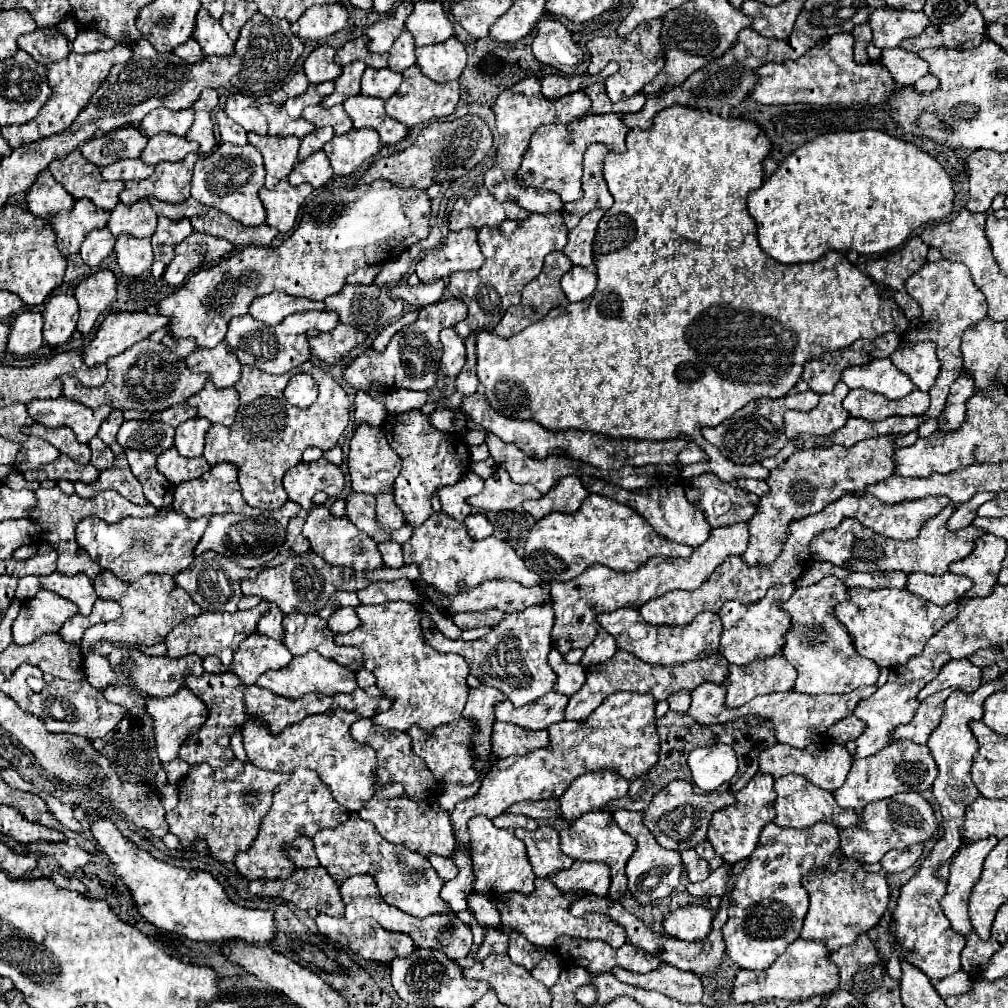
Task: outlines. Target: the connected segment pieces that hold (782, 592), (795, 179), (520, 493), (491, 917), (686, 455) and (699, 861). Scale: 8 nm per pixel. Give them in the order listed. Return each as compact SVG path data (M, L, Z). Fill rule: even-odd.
M795 584L769 588L767 596L759 604L739 604L735 600L723 604L719 618L723 622L721 632L721 654L729 664L747 666L757 660L767 660L781 652L785 644L785 634L791 630L791 616L781 608L781 602L791 598Z
M879 130L831 132L817 136L787 156L777 172L747 198L749 214L757 222L763 252L781 264L813 262L829 250L883 254L901 246L909 234L929 222L945 220L953 210L953 182L943 166L911 142Z
M497 468L495 474L485 480L485 488L481 494L471 496L471 500L467 500L473 508L477 510L513 510L517 506L521 506L523 500L529 498L539 498L541 492L537 492L537 488L531 486L523 486L523 484L515 484L507 472L503 472L503 468Z
M471 892L467 898L467 906L473 912L475 920L479 924L483 924L485 928L501 928L499 910L495 908L495 904L487 896L481 896L479 892Z
M687 442L687 448L683 448L679 454L677 454L677 460L681 464L695 464L695 462L707 462L707 454L695 444L695 442Z
M685 850L681 852L685 870L687 870L687 878L689 882L703 882L709 876L709 864L707 860L703 860L695 850Z

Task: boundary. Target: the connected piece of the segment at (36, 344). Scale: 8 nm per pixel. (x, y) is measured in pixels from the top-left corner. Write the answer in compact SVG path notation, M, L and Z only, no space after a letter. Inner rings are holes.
M23 312L11 324L9 334L9 350L13 354L31 354L41 348L41 328L43 316L37 312Z

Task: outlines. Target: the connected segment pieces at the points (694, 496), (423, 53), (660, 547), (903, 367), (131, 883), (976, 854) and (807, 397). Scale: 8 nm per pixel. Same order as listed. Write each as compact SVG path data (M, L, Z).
M705 472L705 474L699 474L695 478L683 480L683 488L685 488L687 500L705 514L711 528L731 526L731 524L737 524L737 522L749 522L751 516L755 514L755 504L759 502L759 498L755 494L745 492L745 490L733 486L733 484L719 480L719 476L715 476L713 472Z
M457 38L417 48L417 64L421 72L433 82L457 80L465 68L465 62L467 62L467 52Z
M589 494L575 514L553 512L533 526L525 542L523 562L531 572L543 576L545 582L567 582L593 564L603 564L615 572L633 572L651 556L663 554L687 558L691 552L691 546L675 544L665 536L653 534L651 524L647 524L647 520L643 520L633 508L599 494Z
M909 342L907 346L897 346L897 350L891 354L893 364L911 378L911 382L927 392L935 378L939 376L939 360L935 354L933 342Z
M91 812L87 818L91 822L89 830L93 838L99 842L103 854L113 866L113 876L121 878L133 896L135 908L153 926L173 934L183 934L197 942L223 944L223 940L251 940L251 944L269 944L273 940L275 918L271 910L241 908L227 898L223 886L209 872L187 872L185 868L165 864L153 858L147 850L135 846L109 818L99 812Z
M989 836L973 844L965 844L959 848L957 856L953 858L947 894L941 900L941 906L945 916L949 918L949 922L959 934L967 934L973 930L967 916L969 896L973 892L973 886L981 878L985 856L995 848L997 842L999 840L995 836Z
M809 390L799 394L789 394L777 400L769 400L769 398L753 400L751 404L743 406L739 412L735 412L731 418L721 422L719 426L701 428L701 434L709 444L717 446L723 452L723 456L733 460L735 464L755 464L767 456L777 454L787 444L787 438L783 438L783 414L787 410L799 410L799 412L813 410L817 402L819 402L819 394Z

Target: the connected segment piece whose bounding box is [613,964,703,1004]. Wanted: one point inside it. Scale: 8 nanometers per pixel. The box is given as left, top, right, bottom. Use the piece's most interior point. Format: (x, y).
(684, 986)

